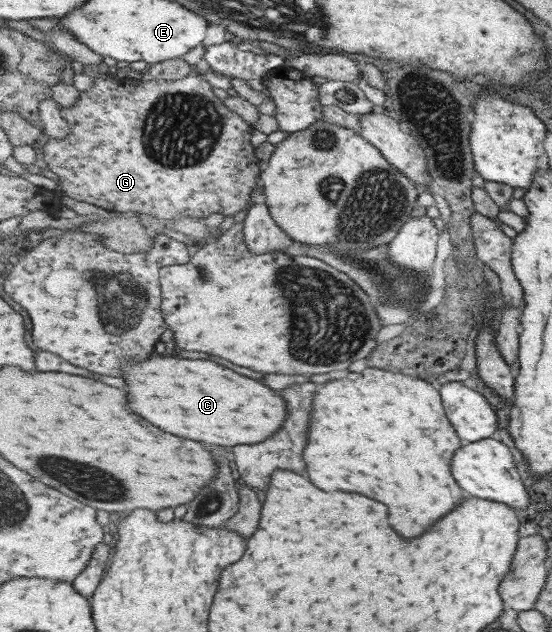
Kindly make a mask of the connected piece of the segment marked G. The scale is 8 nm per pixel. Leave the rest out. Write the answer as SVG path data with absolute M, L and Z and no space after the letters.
M194 74L177 81L157 79L141 82L140 79L97 77L92 87L81 91L79 102L75 102L73 108L61 107L62 115L69 121L69 127L71 127L69 136L63 140L44 138L43 159L48 168L58 176L61 193L76 201L91 203L110 212L155 214L158 219L185 218L185 216L209 218L211 214L217 214L217 212L224 216L233 216L241 210L250 209L254 205L253 190L260 182L260 174L265 163L258 157L257 147L251 144L253 126L243 116L232 111L219 96L215 96L213 87L205 77Z

